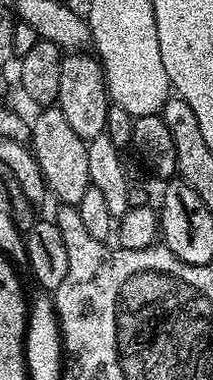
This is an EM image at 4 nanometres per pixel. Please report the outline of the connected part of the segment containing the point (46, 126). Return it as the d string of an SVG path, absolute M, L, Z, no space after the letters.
M49 105L38 111L41 112L31 119L27 143L33 152L35 161L39 161L45 190L52 198L54 195L58 199L56 201L58 204L77 205L83 201L83 195L91 186L87 173L89 144L71 129L70 122L57 105Z

